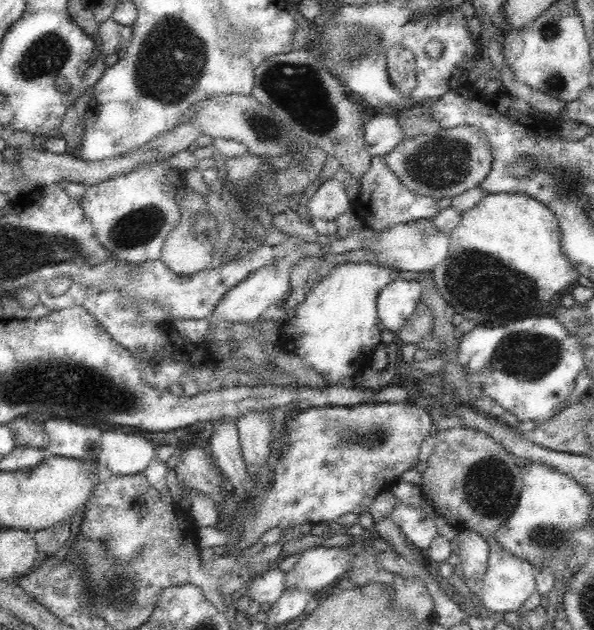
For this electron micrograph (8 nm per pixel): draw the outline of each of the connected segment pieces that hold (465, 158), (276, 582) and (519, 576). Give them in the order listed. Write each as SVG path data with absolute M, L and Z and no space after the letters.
M460 124L454 128L441 128L434 135L423 132L411 138L404 137L400 144L384 155L387 167L411 191L419 195L452 198L470 188L476 188L486 178L493 161L488 135L480 128Z
M278 566L266 569L262 574L255 574L248 582L246 594L256 602L274 604L284 594L286 573Z
M487 535L485 539L490 545L490 552L486 572L478 581L481 586L478 600L489 613L522 611L522 605L535 590L535 575L540 572L541 567L516 558L504 550L494 535Z

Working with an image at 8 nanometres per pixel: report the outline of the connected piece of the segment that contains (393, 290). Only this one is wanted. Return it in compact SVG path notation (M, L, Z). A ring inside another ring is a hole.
M396 279L386 284L377 300L379 322L386 328L386 337L397 334L421 300L422 283Z

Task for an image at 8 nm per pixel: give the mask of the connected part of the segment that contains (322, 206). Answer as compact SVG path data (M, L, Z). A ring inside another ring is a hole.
M335 177L322 179L320 188L310 198L307 207L311 218L336 220L349 206L353 191L344 187Z

